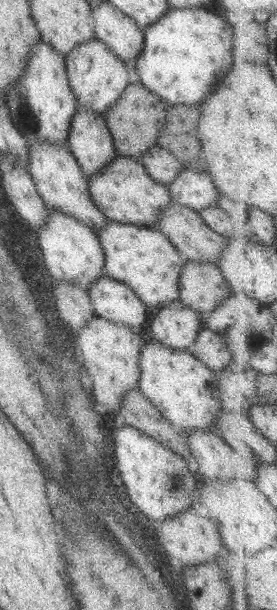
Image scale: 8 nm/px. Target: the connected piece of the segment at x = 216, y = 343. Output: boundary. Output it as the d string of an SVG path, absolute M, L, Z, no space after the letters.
M202 327L197 332L189 352L195 355L209 370L217 373L232 362L224 338L216 331Z

